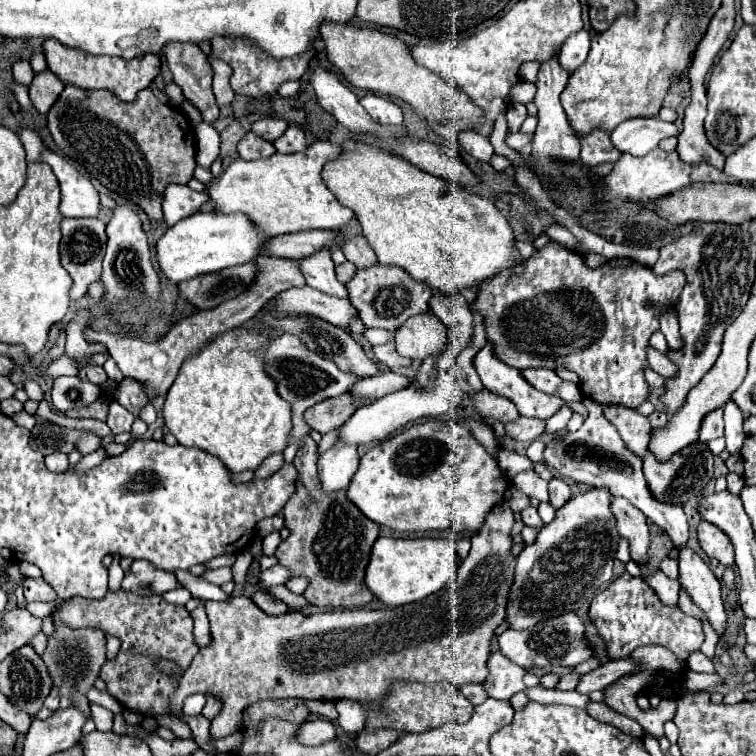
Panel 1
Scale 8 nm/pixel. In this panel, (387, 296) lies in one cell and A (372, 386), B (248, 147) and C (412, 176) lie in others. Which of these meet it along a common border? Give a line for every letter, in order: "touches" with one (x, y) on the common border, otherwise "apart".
A: apart
B: apart
C: touches (407, 275)

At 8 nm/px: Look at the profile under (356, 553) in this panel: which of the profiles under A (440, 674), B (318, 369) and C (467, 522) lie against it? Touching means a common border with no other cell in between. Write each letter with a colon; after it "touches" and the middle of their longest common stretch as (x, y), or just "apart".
A: touches (342, 608)
B: touches (297, 446)
C: touches (359, 509)

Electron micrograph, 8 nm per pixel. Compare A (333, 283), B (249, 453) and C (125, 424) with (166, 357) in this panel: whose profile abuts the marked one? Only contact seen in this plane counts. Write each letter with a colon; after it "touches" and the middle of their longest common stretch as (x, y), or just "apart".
A: touches (301, 272)
B: touches (199, 352)
C: apart

